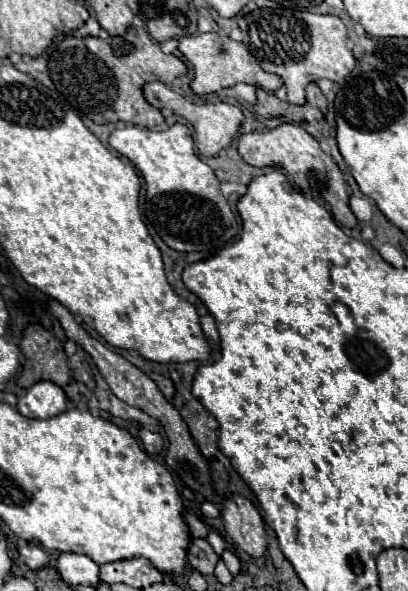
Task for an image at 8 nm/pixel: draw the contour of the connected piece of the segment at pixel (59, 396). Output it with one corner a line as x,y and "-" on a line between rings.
38,381
22,399
18,399
16,407
24,417
48,419
66,409
66,395
52,381

